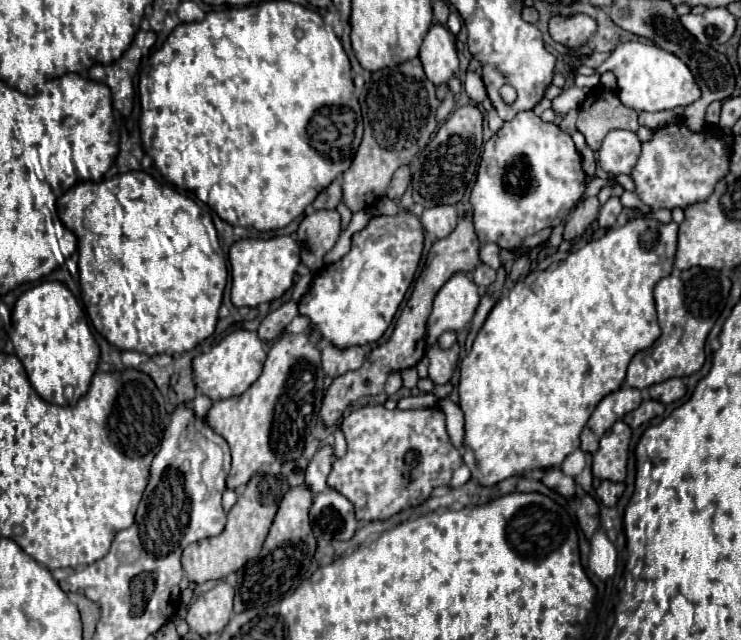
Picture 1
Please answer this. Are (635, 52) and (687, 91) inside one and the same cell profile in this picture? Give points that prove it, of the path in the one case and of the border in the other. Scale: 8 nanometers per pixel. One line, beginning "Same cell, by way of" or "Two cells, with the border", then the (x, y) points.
Same cell, by way of (684, 93)

